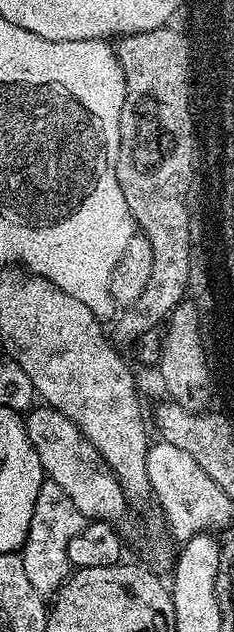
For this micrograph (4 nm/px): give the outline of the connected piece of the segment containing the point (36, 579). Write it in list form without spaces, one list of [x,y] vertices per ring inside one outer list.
[[[43,480],[40,491],[36,495],[36,511],[32,511],[32,523],[28,527],[26,544],[20,550],[24,563],[24,571],[32,582],[32,587],[44,599],[53,598],[58,588],[66,582],[72,572],[68,559],[68,542],[86,526],[88,518],[79,511],[76,503],[68,499],[68,495],[55,481]]]

